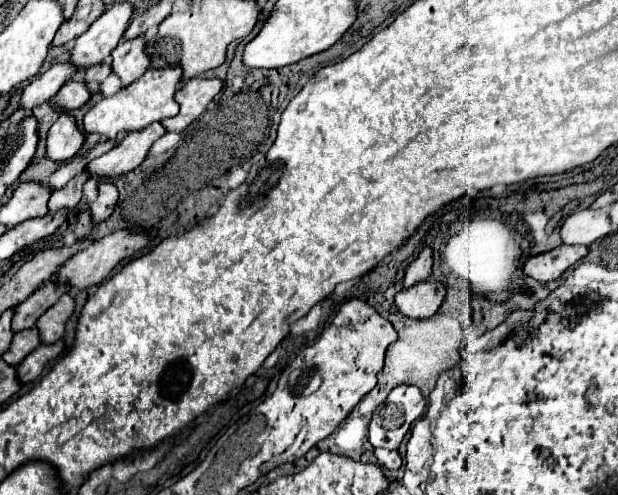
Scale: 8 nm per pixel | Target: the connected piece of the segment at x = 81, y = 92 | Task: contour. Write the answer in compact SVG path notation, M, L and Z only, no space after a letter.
M70 80L50 100L50 106L60 108L60 112L70 112L70 110L82 108L88 100L90 100L90 92L88 92L86 84L80 80Z

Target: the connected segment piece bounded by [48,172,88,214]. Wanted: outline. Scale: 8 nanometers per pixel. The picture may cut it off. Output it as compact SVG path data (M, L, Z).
M86 172L78 174L74 180L68 182L68 186L64 186L62 190L52 192L50 200L48 200L48 210L50 212L58 212L58 210L66 210L68 214L76 210L80 198L82 198L82 186L88 180Z

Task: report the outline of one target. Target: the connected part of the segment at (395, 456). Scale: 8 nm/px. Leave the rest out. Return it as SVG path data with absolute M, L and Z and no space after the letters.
M378 448L376 452L376 458L382 466L386 466L388 470L398 470L402 466L402 460L400 460L400 454L398 450L386 450L386 448Z

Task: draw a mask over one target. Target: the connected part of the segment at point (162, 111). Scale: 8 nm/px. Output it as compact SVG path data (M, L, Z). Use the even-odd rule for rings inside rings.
M148 68L136 82L122 88L110 98L102 98L96 106L92 106L84 116L84 130L86 134L100 134L106 140L116 140L120 132L130 134L144 130L146 126L160 122L164 118L178 114L178 104L174 102L174 94L182 80L182 70L178 68Z

